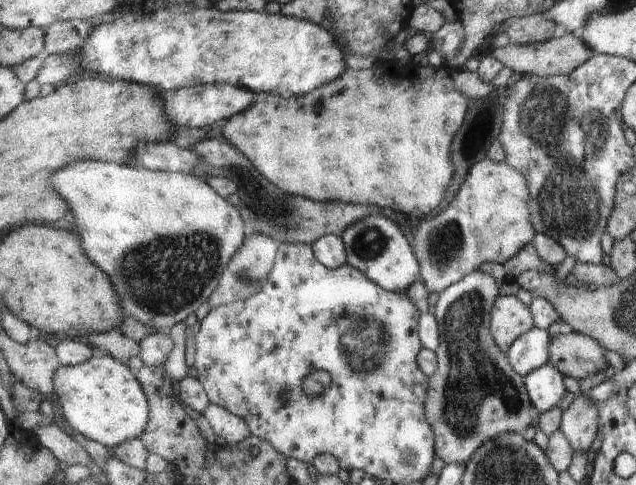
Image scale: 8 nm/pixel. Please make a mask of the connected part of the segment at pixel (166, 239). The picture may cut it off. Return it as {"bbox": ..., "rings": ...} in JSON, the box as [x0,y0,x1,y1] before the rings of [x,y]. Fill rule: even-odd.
{"bbox":[54,160,245,332],"rings":[[[82,160],[82,162],[74,162],[74,166],[68,166],[66,170],[60,170],[54,176],[54,188],[72,204],[72,212],[76,214],[78,234],[82,234],[82,246],[86,246],[86,254],[90,254],[90,258],[94,258],[94,262],[98,262],[98,266],[102,266],[102,270],[106,270],[106,274],[110,274],[110,278],[114,278],[114,286],[118,286],[118,294],[122,294],[122,306],[124,306],[126,314],[142,320],[146,326],[149,328],[153,327],[157,332],[170,332],[178,324],[190,320],[190,316],[194,312],[198,312],[198,308],[202,304],[206,304],[208,300],[211,300],[212,294],[217,293],[218,286],[221,285],[222,278],[230,267],[230,262],[245,244],[240,212],[220,192],[214,190],[205,181],[204,177],[200,177],[195,173],[187,174],[177,171],[156,172],[154,170],[140,170],[140,168],[132,168],[132,166],[110,164],[110,162]]]}

